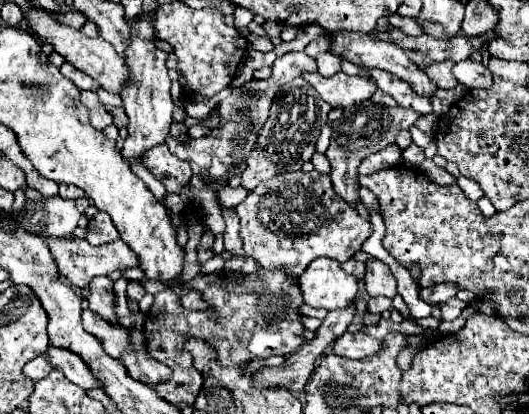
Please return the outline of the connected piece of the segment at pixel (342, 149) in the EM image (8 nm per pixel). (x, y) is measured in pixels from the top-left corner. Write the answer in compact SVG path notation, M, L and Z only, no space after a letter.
M363 100L357 102L351 108L345 108L343 116L333 122L333 134L331 134L331 144L325 152L325 156L331 162L331 182L333 190L351 204L351 208L357 208L359 202L359 186L357 186L357 166L363 162L373 152L379 152L383 146L393 144L395 136L401 130L407 130L409 126L415 124L415 120L421 114L415 114L415 110L407 110L401 106L389 108L389 106L379 106L373 104L373 100Z

